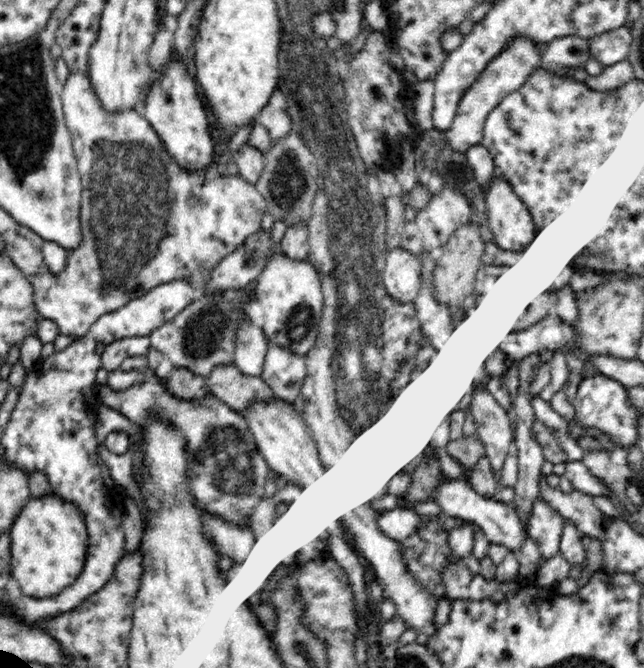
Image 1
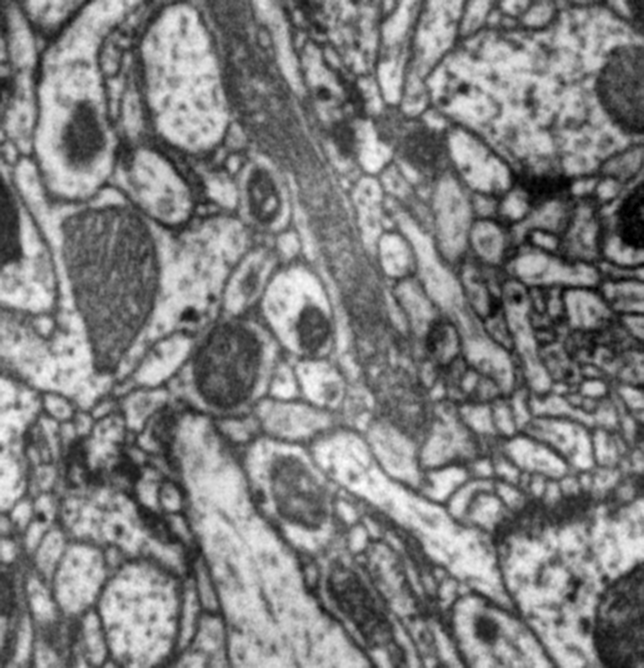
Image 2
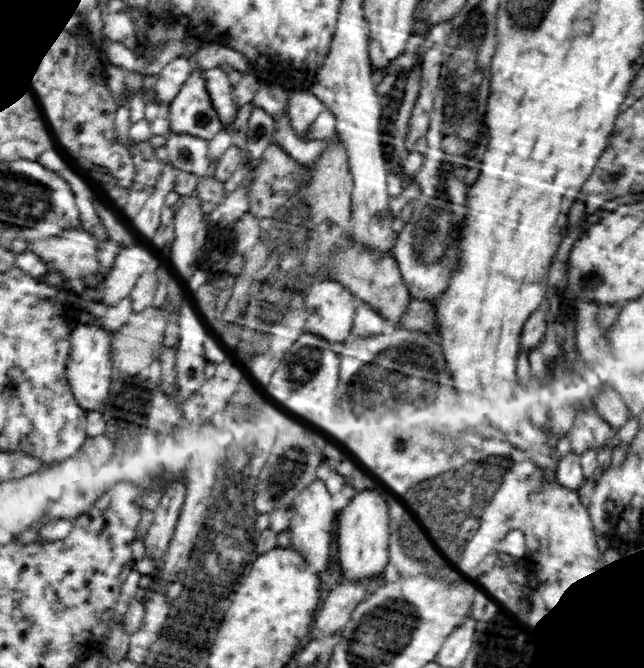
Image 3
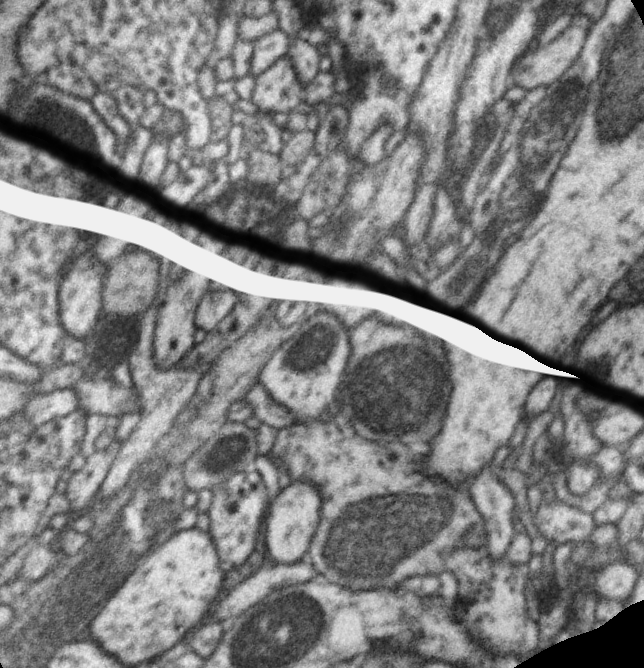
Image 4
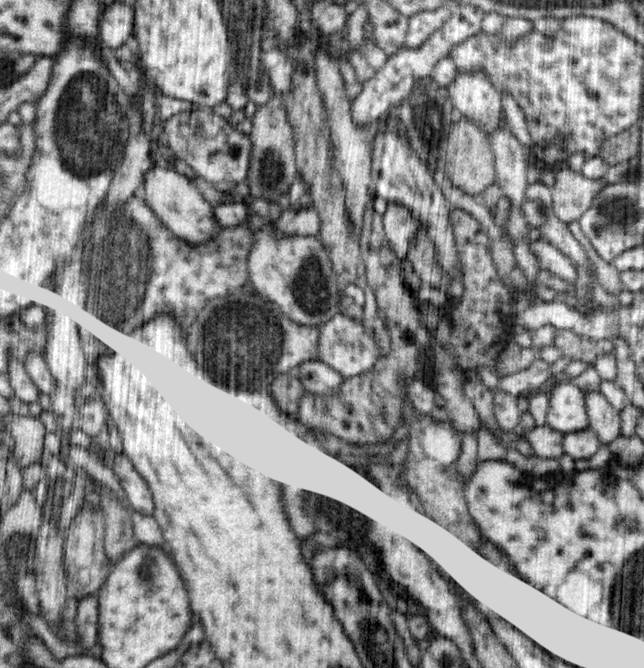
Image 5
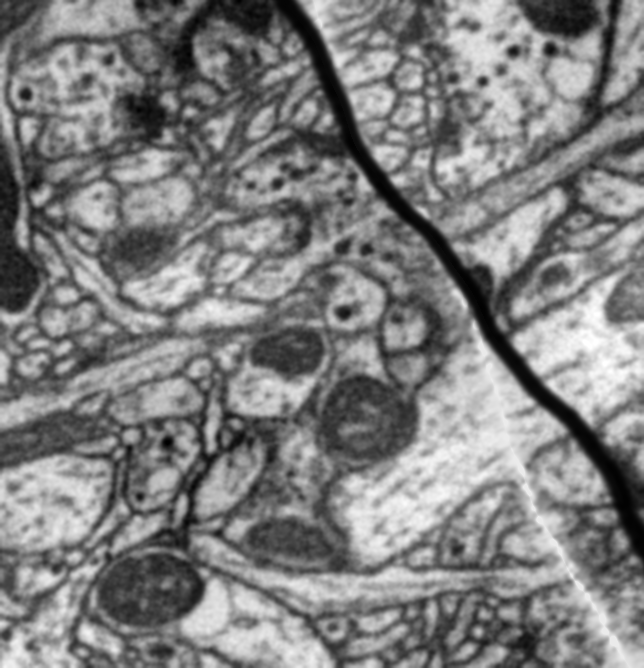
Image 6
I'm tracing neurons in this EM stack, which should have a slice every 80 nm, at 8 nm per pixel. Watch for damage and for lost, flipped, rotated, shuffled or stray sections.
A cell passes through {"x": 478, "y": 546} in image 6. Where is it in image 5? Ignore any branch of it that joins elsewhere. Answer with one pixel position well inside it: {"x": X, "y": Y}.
{"x": 139, "y": 494}

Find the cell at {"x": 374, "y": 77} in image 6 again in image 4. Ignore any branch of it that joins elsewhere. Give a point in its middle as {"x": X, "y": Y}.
{"x": 268, "y": 49}

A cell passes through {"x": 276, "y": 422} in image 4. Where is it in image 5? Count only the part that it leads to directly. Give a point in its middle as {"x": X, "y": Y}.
{"x": 306, "y": 221}

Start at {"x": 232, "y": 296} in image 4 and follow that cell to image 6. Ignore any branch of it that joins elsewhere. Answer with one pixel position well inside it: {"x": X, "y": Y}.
{"x": 230, "y": 264}

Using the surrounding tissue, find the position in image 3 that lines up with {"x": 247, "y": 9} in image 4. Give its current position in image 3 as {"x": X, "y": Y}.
{"x": 137, "y": 53}

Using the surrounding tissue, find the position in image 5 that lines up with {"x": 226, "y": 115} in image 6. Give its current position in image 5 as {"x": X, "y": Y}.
{"x": 549, "y": 217}

